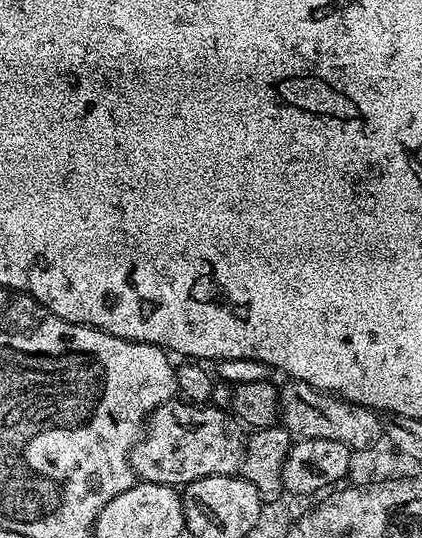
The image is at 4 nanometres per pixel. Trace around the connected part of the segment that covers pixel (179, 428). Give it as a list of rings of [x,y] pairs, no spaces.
[[[172,400],[147,418],[131,450],[131,467],[138,481],[182,488],[205,476],[234,475],[242,467],[244,449],[244,427],[228,411],[214,404]]]

